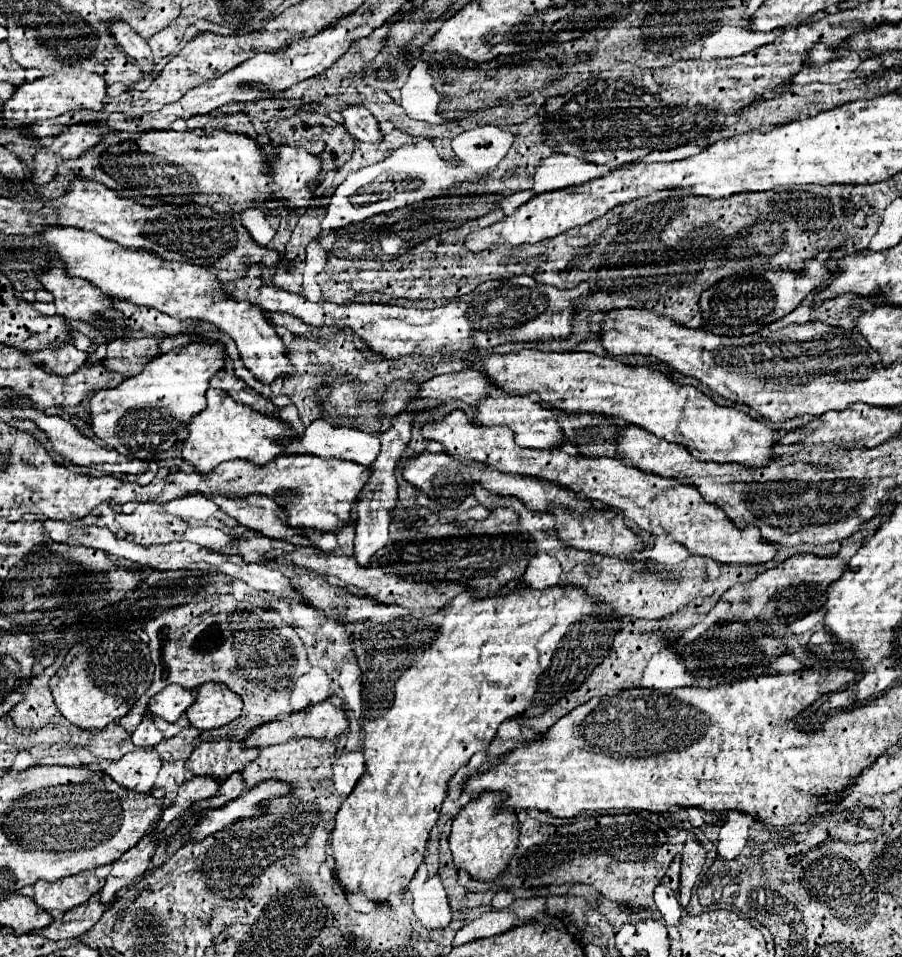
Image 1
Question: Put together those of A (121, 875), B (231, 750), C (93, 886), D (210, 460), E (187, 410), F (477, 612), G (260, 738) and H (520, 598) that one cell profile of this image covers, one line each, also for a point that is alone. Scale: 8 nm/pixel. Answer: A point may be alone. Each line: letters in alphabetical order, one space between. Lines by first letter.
A
B
C
D
E
F H
G

